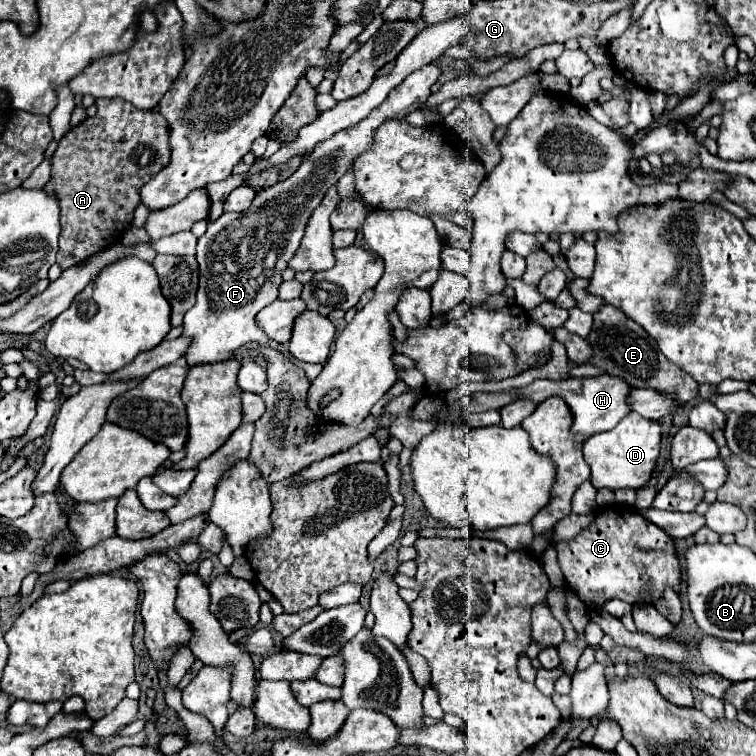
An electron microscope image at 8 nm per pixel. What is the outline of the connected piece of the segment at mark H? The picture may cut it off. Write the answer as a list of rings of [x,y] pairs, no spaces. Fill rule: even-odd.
[[[602,374],[598,378],[566,378],[566,380],[534,380],[524,388],[514,390],[514,398],[528,398],[528,400],[544,400],[550,396],[560,396],[574,414],[574,434],[592,436],[596,432],[604,432],[614,428],[626,414],[630,414],[630,406],[626,404],[626,394],[630,394],[630,384],[622,382],[622,378],[612,378],[610,374]]]

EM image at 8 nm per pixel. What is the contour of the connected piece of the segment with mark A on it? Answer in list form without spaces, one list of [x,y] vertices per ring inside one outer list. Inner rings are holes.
[[[98,98],[98,112],[70,128],[52,156],[52,178],[44,186],[60,200],[60,268],[76,266],[120,240],[140,204],[140,188],[170,162],[166,118],[156,110],[138,110],[122,98]]]

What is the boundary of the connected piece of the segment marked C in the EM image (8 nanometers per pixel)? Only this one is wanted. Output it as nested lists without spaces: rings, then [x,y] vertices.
[[[604,510],[574,540],[560,542],[556,550],[566,586],[586,606],[602,608],[614,598],[628,604],[652,604],[662,596],[666,586],[680,592],[682,570],[674,540],[662,528],[642,518],[638,510]]]

